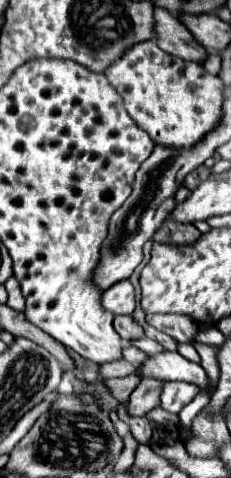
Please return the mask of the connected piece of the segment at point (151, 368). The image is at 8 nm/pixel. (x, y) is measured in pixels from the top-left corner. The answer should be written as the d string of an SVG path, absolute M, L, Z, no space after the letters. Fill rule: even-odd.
M162 352L156 356L148 356L140 374L158 378L158 380L182 380L200 388L200 392L214 392L214 386L200 364L194 364L180 356L178 352Z

